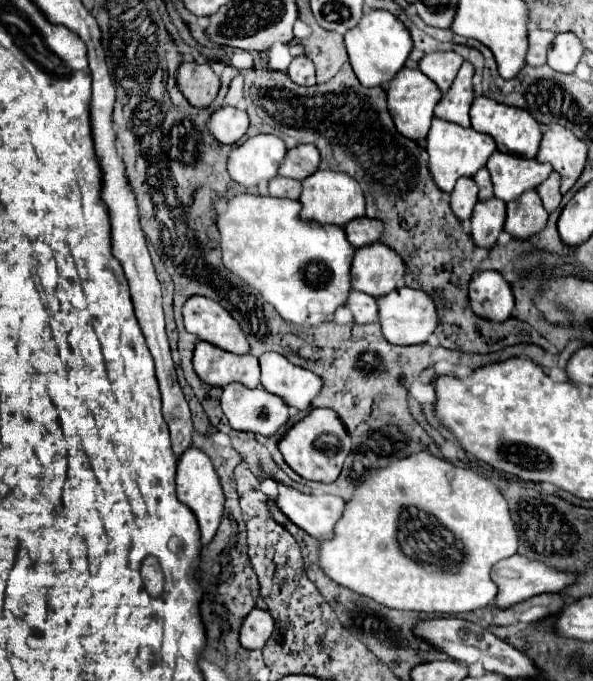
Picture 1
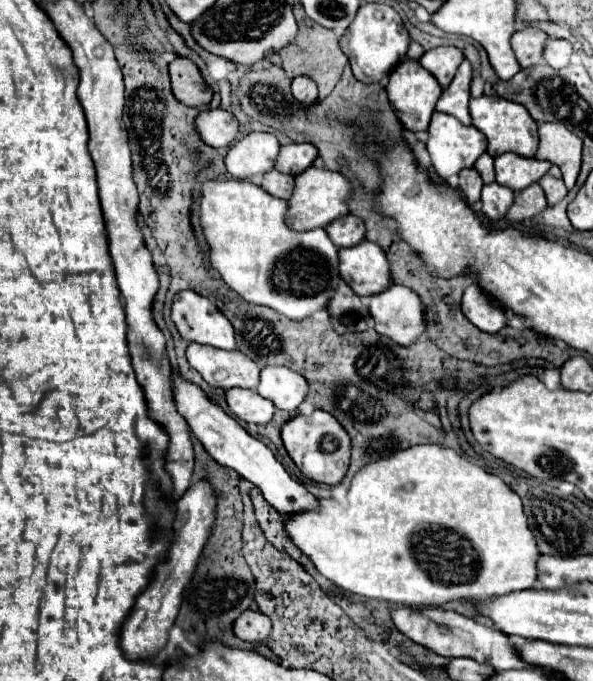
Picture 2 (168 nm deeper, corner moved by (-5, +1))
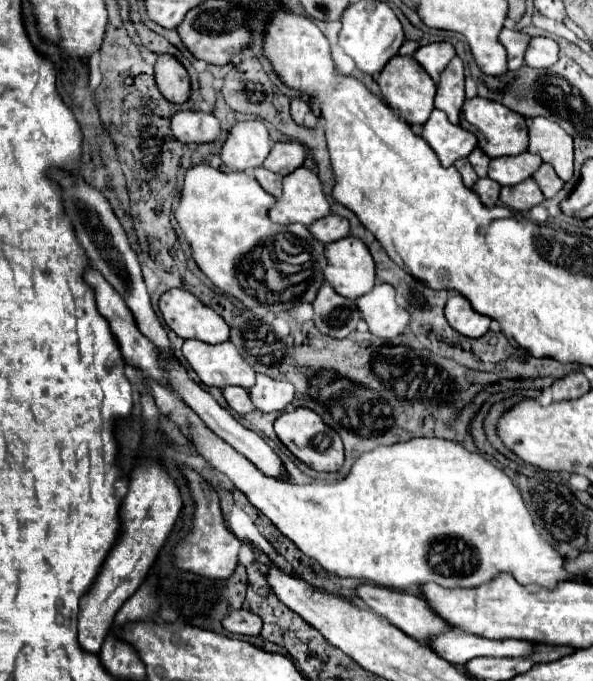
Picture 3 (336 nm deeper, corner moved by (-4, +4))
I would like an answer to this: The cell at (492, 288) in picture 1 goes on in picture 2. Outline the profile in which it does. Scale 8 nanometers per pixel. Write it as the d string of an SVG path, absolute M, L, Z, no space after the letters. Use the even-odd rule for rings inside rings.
M471 284L465 290L463 300L461 300L461 312L473 326L477 326L479 330L487 334L499 332L507 322L505 310L493 304L491 298L487 298L477 284Z

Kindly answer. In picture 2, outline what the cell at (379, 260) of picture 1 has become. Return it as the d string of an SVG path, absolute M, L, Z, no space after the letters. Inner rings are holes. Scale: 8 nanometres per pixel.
M367 240L351 248L339 248L339 276L361 298L391 286L391 268L383 258L381 246Z

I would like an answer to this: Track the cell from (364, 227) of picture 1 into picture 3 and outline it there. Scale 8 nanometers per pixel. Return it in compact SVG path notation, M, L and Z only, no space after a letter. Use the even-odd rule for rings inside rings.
M336 213L314 221L308 229L310 229L310 233L312 233L316 239L320 239L324 245L328 245L328 243L332 243L332 241L338 241L338 239L342 239L342 237L346 237L346 235L350 233L350 225L346 223L346 219L338 217Z

